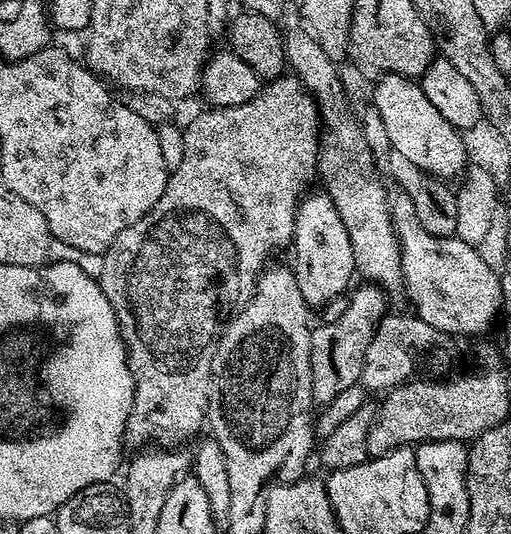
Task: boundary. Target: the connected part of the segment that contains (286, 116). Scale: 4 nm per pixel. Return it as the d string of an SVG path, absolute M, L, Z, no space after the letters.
M293 74L277 76L275 80L263 83L258 93L248 102L240 106L205 109L190 125L184 128L184 162L172 173L169 173L164 186L164 194L160 194L160 202L140 218L140 222L132 222L112 242L112 246L102 256L102 272L96 277L102 285L104 294L112 306L118 319L118 327L122 330L122 341L126 343L126 361L130 363L130 373L134 379L134 401L130 417L126 423L125 443L142 444L138 446L182 446L185 440L193 441L208 420L210 411L210 363L218 349L218 340L222 336L224 322L239 308L248 303L254 296L258 286L258 278L267 267L270 252L277 248L291 247L294 239L294 223L298 213L298 205L307 195L306 187L310 179L318 176L318 150L320 147L320 109L314 95Z

